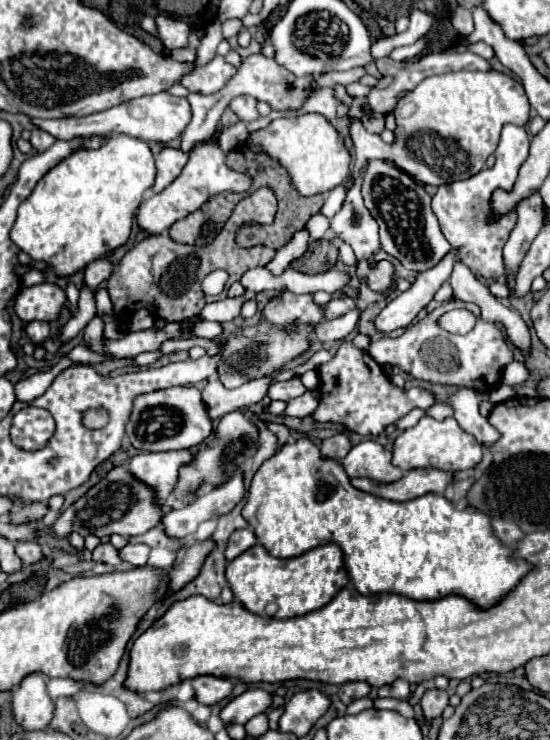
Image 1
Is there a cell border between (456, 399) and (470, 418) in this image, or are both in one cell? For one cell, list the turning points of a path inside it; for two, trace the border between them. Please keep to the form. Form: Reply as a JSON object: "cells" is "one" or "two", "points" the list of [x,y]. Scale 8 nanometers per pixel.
{"cells":"one","points":[[470,416]]}

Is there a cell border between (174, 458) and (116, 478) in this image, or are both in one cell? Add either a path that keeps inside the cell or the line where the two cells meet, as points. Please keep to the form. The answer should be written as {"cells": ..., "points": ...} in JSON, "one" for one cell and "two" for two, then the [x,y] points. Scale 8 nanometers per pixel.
{"cells":"two","points":[[128,470],[137,481],[141,481],[141,483],[144,483],[153,490],[155,505],[164,510]]}

